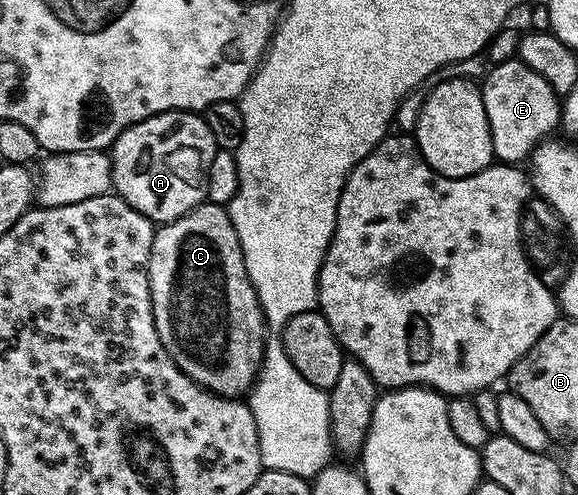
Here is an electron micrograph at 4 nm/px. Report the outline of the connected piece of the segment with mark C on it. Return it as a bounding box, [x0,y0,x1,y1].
[148,201,268,399]

